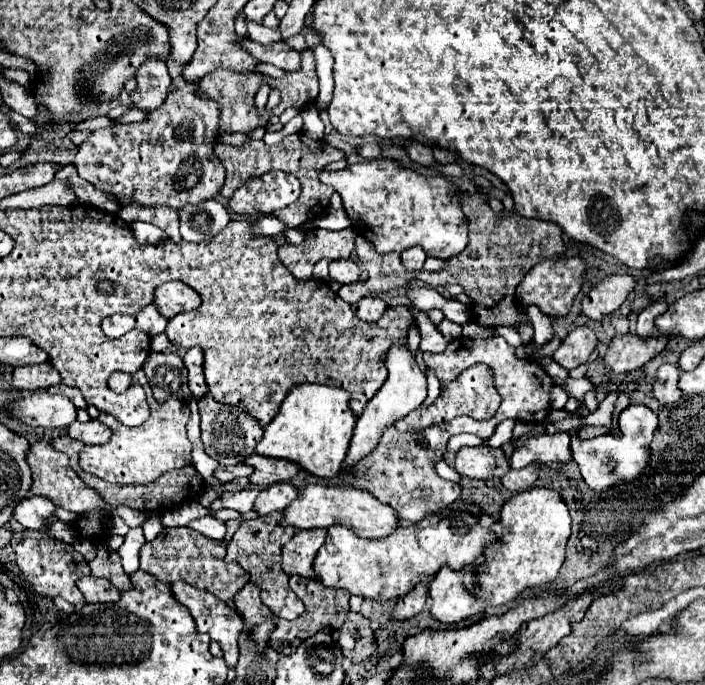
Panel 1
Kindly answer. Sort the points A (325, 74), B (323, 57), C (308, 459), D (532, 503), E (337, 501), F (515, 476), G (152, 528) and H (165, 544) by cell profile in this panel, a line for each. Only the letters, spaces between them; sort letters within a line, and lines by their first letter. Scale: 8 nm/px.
A B
C
D
E
F
G
H

